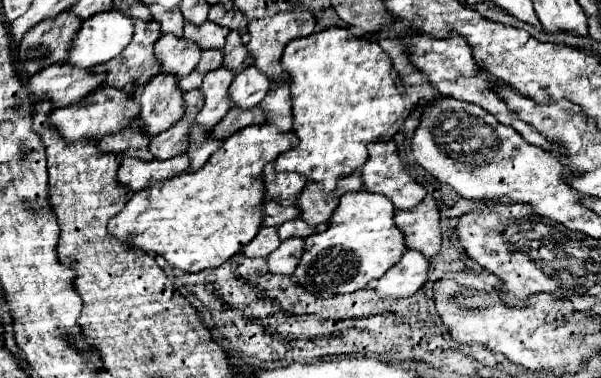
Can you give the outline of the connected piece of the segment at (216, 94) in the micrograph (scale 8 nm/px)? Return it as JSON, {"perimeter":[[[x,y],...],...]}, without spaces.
{"perimeter":[[[217,68],[205,74],[203,86],[199,88],[205,96],[205,104],[201,112],[195,116],[195,124],[213,128],[227,114],[227,110],[231,108],[229,98],[227,98],[227,88],[233,82],[233,78],[235,74],[227,68]]]}

